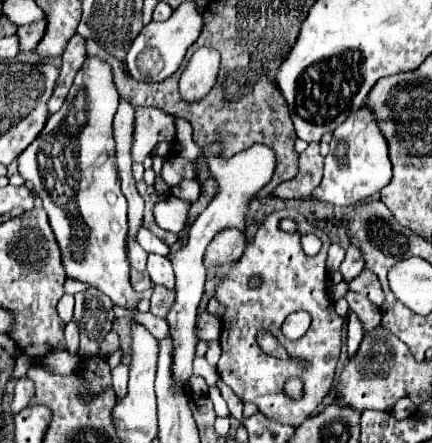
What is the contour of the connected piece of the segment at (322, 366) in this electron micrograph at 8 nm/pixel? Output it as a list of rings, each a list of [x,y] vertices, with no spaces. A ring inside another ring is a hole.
[[[281,209],[273,211],[259,231],[255,233],[253,241],[247,245],[241,261],[237,261],[229,273],[221,279],[215,287],[215,299],[225,303],[225,313],[221,317],[223,331],[221,331],[221,359],[217,363],[219,377],[235,391],[241,401],[255,403],[263,415],[275,421],[285,421],[285,425],[301,425],[307,417],[313,415],[317,405],[333,387],[335,365],[341,351],[341,335],[343,335],[343,319],[337,317],[333,303],[327,293],[327,249],[331,241],[329,237],[315,225],[311,225],[299,211],[295,209]],[[283,217],[293,217],[299,225],[297,233],[285,233],[279,229],[279,221]],[[315,233],[323,241],[323,249],[315,257],[307,257],[301,249],[301,235]],[[259,275],[263,285],[259,289],[251,289],[249,277]],[[305,309],[311,313],[311,327],[295,343],[285,343],[285,335],[281,333],[281,325],[285,317],[293,311]],[[262,330],[269,330],[279,343],[287,349],[291,359],[301,359],[307,365],[297,361],[282,361],[266,355],[257,345],[255,337]],[[287,377],[301,377],[305,383],[305,395],[301,401],[294,401],[283,393],[283,383]]]

